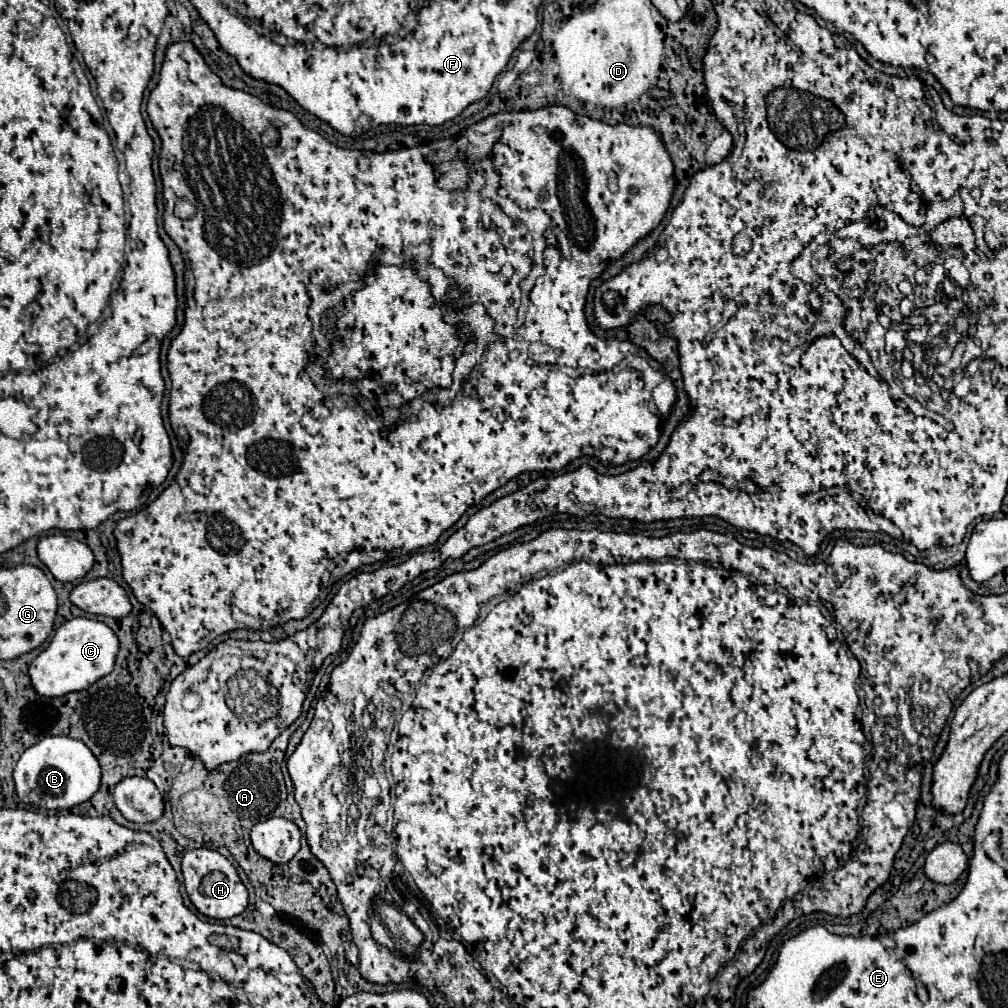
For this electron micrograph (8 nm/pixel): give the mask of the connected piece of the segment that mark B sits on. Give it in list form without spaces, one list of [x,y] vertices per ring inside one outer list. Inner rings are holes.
[[[45,736],[21,754],[13,780],[23,802],[29,802],[29,794],[35,792],[47,810],[67,810],[87,802],[99,790],[101,766],[81,740],[67,736]]]

